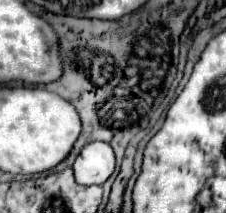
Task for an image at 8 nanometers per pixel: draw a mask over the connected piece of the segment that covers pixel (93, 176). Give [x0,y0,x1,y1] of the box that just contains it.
[74,141,116,185]

